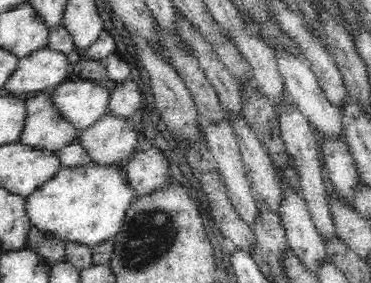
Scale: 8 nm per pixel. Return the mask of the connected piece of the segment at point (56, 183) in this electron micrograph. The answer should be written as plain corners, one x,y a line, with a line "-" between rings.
92,162
85,166
63,166
51,181
26,197
32,225
49,234
57,234
65,242
97,245
113,241
137,196
129,178
123,175
123,168
124,163
103,165

